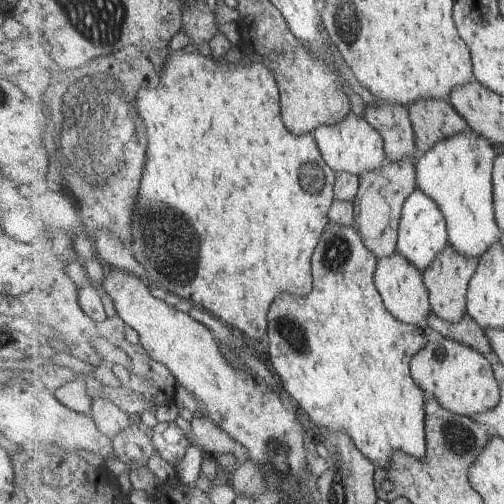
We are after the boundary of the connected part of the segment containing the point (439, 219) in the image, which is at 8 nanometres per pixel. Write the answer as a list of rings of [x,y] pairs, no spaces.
[[[418,189],[406,200],[402,210],[398,232],[398,251],[425,272],[435,257],[447,246],[449,240],[448,224],[439,205],[427,196],[426,192]]]

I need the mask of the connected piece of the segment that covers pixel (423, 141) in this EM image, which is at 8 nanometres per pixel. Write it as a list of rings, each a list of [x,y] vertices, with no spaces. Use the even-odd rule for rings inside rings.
[[[421,99],[415,101],[409,109],[416,148],[420,154],[425,154],[439,141],[455,136],[469,127],[449,100]]]

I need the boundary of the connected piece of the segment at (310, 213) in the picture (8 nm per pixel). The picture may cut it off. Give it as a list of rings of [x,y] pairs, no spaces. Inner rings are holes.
[[[188,47],[182,48],[167,54],[162,69],[163,76],[159,76],[160,83],[155,88],[142,86],[138,90],[136,106],[139,107],[141,118],[145,120],[148,147],[146,167],[132,218],[134,236],[139,238],[139,246],[145,256],[139,260],[143,262],[142,266],[152,283],[180,297],[200,302],[205,310],[220,318],[237,336],[243,332],[249,338],[260,340],[261,336],[268,334],[268,315],[279,293],[304,297],[314,287],[312,256],[330,223],[329,208],[332,207],[331,202],[336,199],[333,198],[336,172],[323,158],[313,132],[298,135],[291,132],[283,122],[280,90],[274,72],[263,61],[249,62],[248,66],[244,66],[243,62],[219,62],[215,58],[207,58],[203,54],[193,52]]]

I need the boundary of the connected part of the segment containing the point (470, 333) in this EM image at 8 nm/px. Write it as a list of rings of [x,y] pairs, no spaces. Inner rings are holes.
[[[432,310],[428,316],[428,328],[444,337],[451,337],[479,349],[492,361],[497,359],[484,328],[468,312],[459,322],[454,323],[441,318]]]

